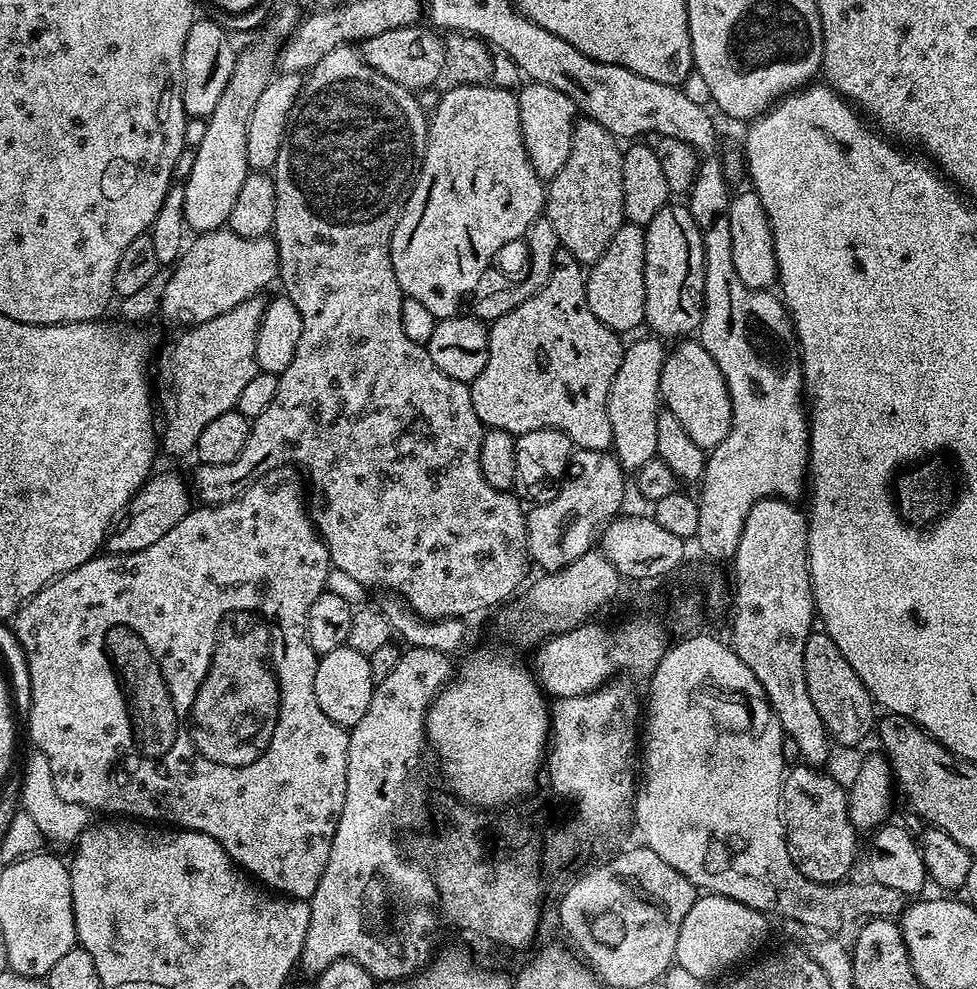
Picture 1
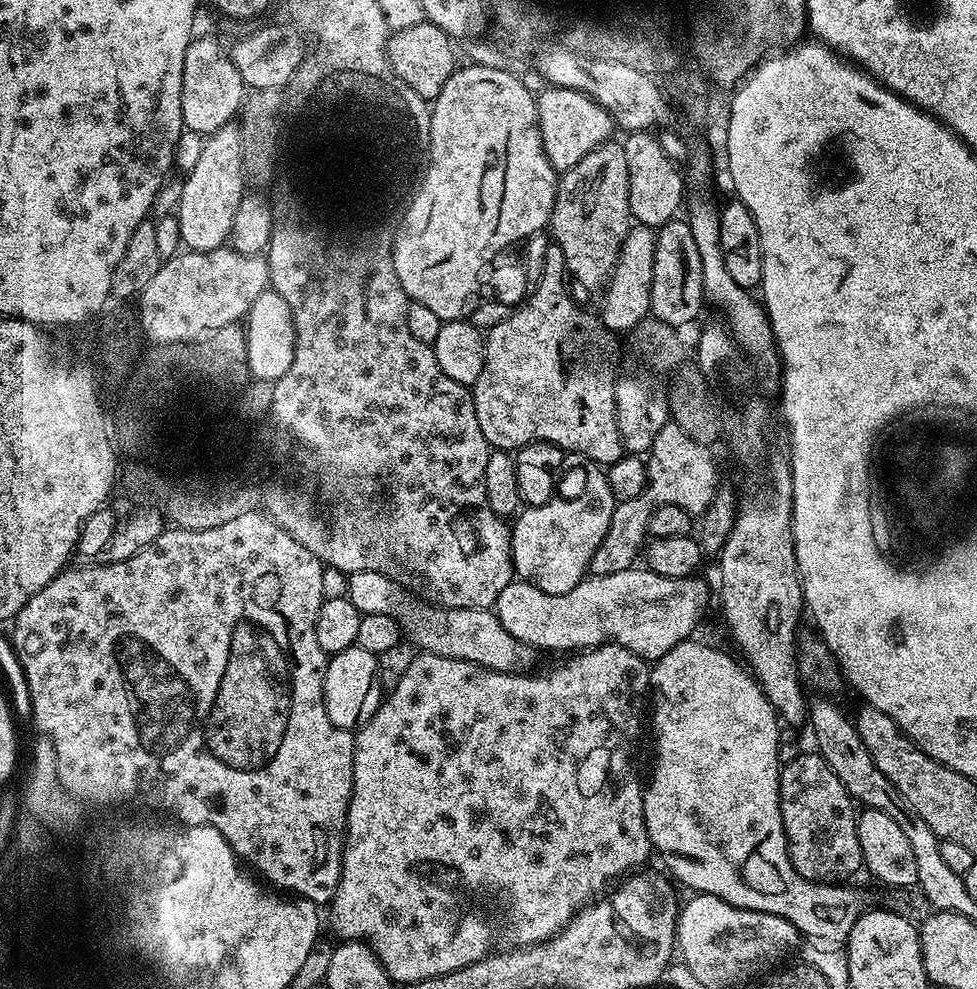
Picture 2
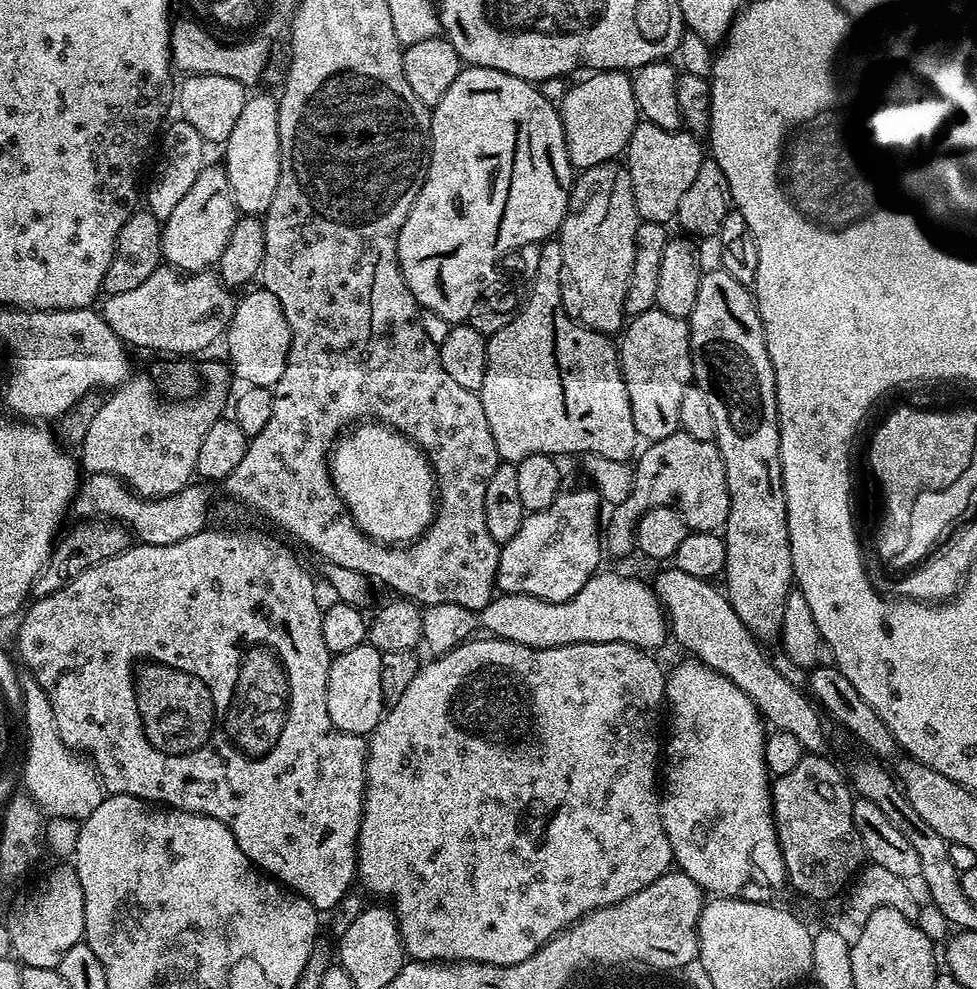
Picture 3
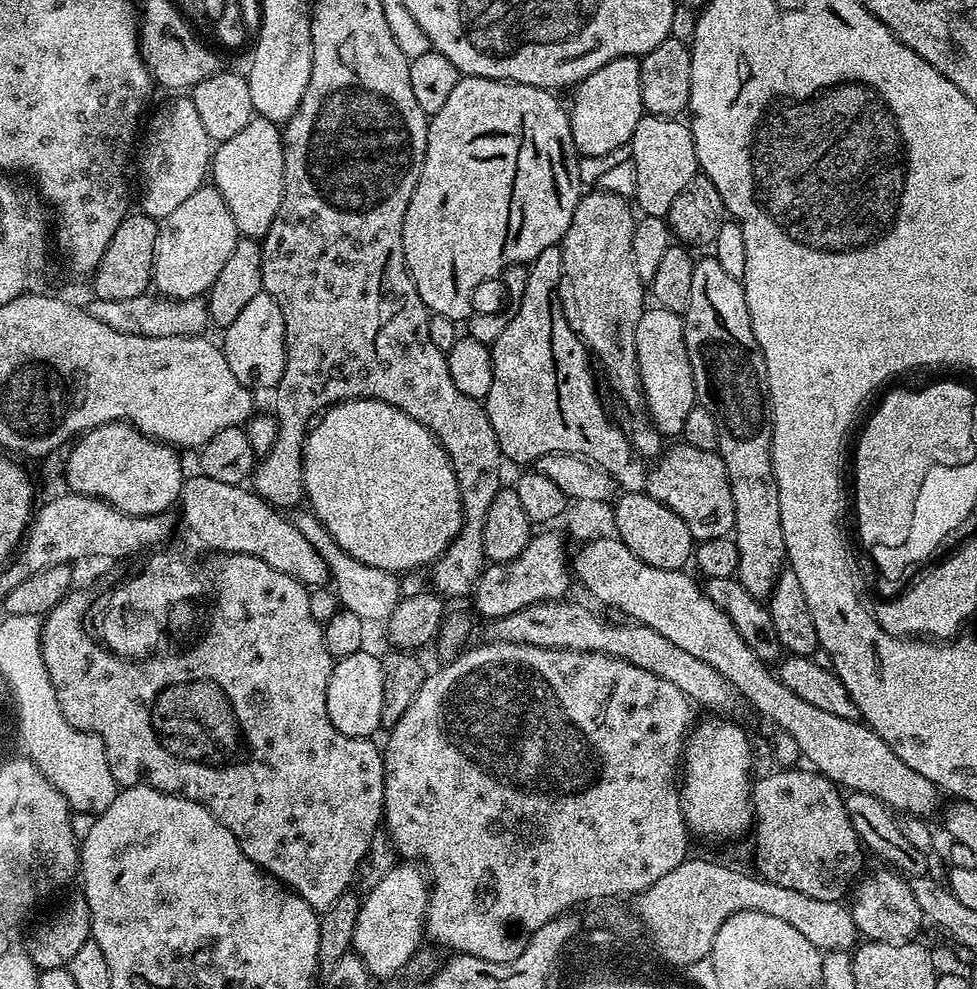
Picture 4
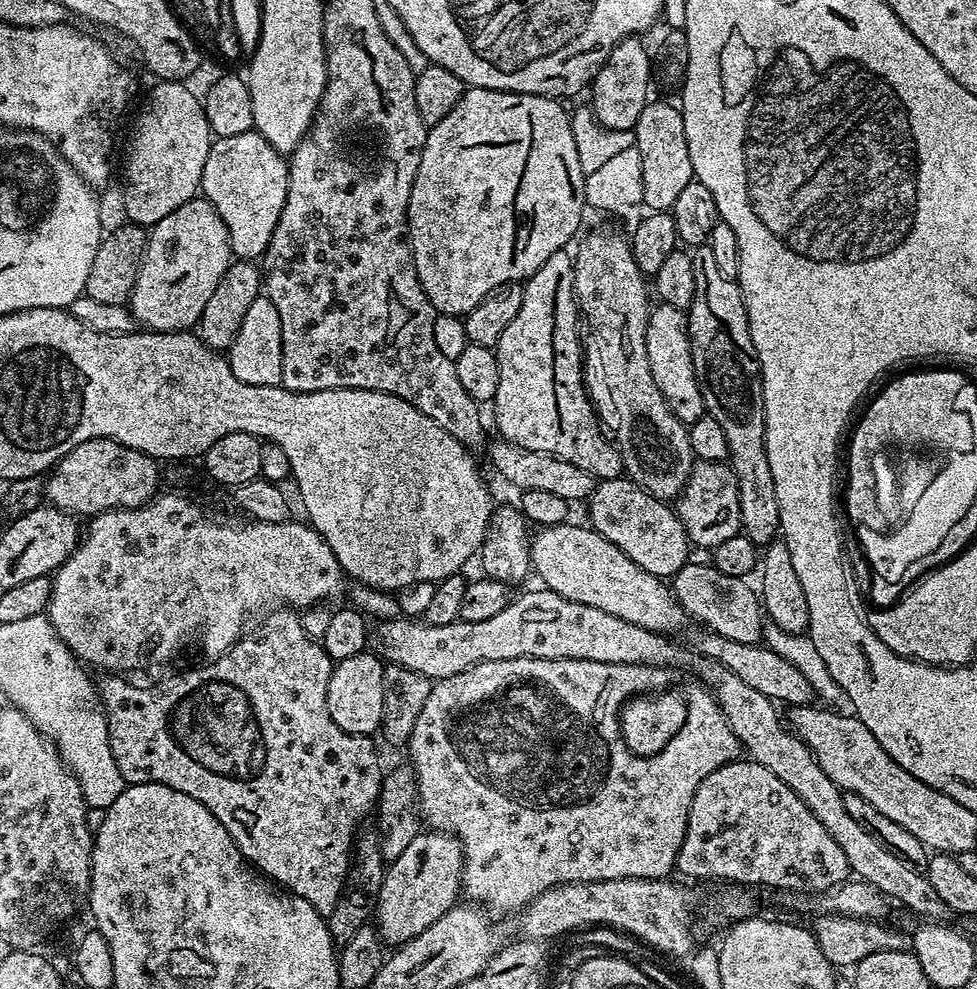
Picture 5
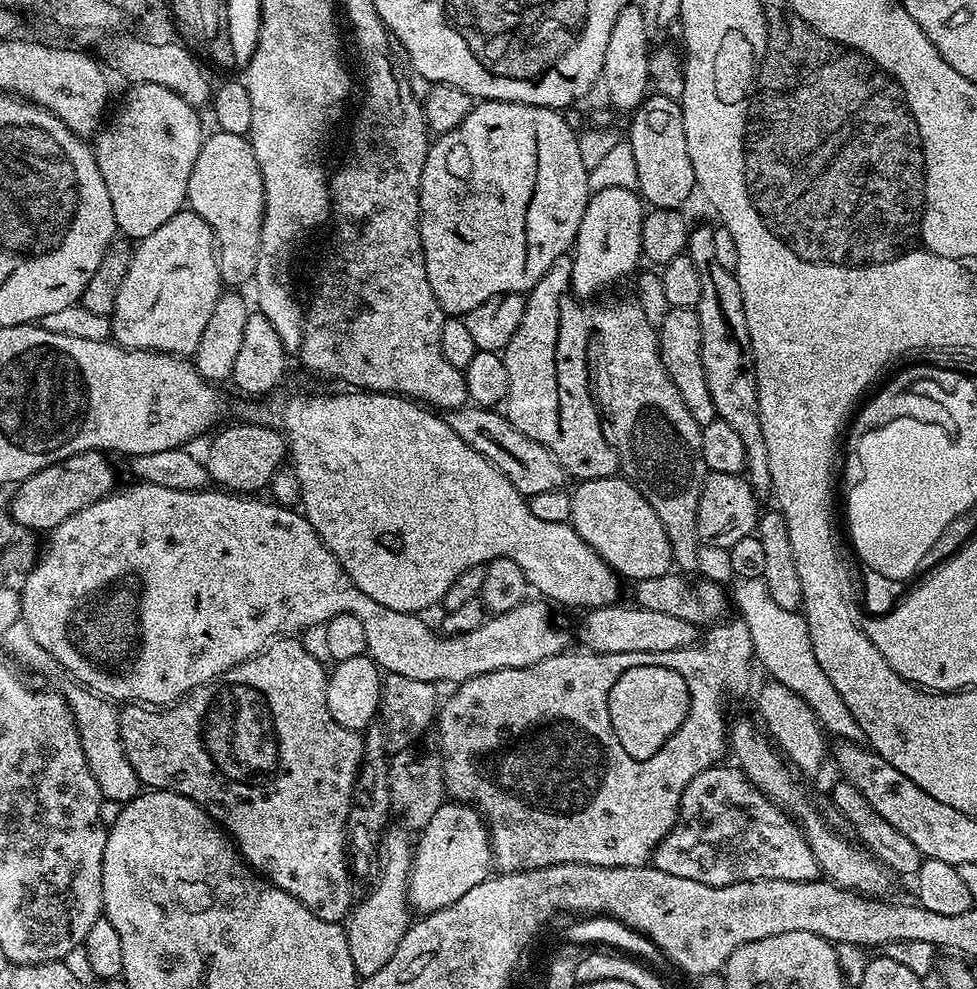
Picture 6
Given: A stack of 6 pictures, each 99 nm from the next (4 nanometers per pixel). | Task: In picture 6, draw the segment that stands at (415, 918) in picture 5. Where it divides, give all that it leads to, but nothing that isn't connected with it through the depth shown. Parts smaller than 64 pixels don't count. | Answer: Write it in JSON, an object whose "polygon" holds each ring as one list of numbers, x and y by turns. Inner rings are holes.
{"polygon":[[445,802,430,822,424,828,419,829,412,853,412,869,408,875,408,903,417,913,427,914,437,912,450,902,458,902,462,894,469,892,478,882,488,879,494,868,492,858,492,839,488,836,488,826,484,823,484,817,468,802]]}

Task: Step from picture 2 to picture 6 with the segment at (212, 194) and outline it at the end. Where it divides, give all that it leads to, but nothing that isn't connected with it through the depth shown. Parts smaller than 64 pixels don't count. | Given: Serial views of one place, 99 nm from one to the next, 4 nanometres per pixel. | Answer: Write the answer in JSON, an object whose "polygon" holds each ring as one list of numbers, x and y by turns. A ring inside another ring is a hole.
{"polygon":[[181,210,178,214,174,214,174,218,170,218,170,222,158,226,158,230,154,230,154,234,150,234,145,240,139,241,135,245,132,261,126,270,126,278,122,278,122,290,118,290,116,310,110,317,111,339,119,344,121,348,129,350,137,348,143,352,165,352,168,356,191,357,202,338,202,330,206,330,206,322,210,318,211,311,214,310,214,302,218,302,221,291,220,271,216,265,216,239,214,234,210,230,210,226,206,226,206,222,198,213,191,210]]}

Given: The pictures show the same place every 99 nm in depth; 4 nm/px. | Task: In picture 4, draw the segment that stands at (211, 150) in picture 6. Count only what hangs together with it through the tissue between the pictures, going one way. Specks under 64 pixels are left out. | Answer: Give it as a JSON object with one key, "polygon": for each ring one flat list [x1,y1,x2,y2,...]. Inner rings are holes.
{"polygon":[[256,116,249,124,242,126,242,130,234,134,234,138,219,141,212,154,210,180,220,191,222,198,226,198,226,206,230,206,230,214,234,214,234,222,241,237,264,237,274,222,274,214,278,214,278,206,282,206,284,189,284,138,277,121]]}

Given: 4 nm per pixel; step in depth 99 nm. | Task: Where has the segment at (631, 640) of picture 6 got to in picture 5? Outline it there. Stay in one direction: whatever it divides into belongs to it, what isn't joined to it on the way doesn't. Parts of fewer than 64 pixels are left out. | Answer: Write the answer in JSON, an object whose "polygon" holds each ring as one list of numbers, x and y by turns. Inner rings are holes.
{"polygon":[[699,631,690,633,688,640,686,639,687,647,691,648,697,656,722,662,726,670,734,670,734,674,738,674,742,682,747,682,753,690,758,690,758,694,766,694,766,698,770,698,773,702,788,704,787,706,808,706,813,703,814,693,810,682,806,682,806,677,802,675,802,670,786,662,786,658,774,654,774,650,770,650,763,643,746,645,743,642,720,637,716,632]]}

